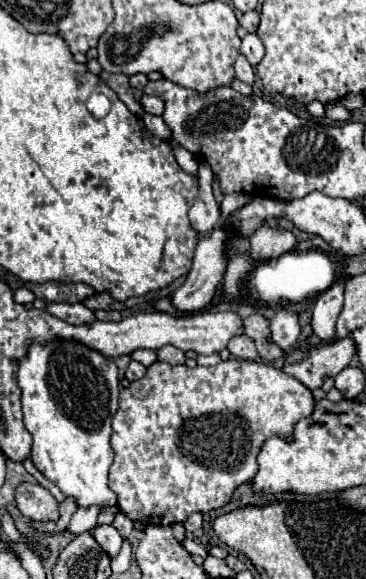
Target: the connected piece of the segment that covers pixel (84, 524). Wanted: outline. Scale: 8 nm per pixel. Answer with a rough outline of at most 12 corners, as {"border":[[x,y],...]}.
{"border":[[78,508],[66,528],[68,534],[88,532],[98,508]]}

